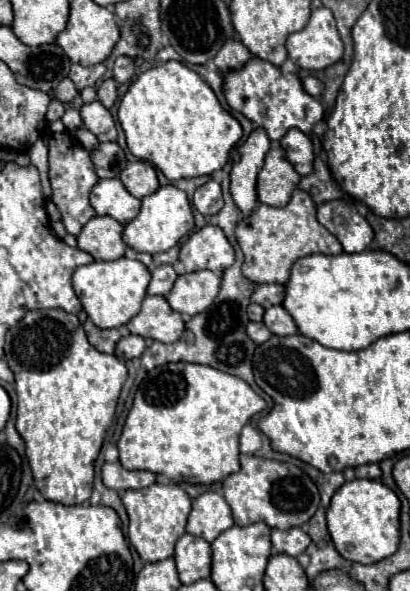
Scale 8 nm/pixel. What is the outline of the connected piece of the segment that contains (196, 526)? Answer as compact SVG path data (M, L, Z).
M204 492L192 500L192 512L186 522L186 532L212 542L220 532L234 526L230 506L222 494Z

